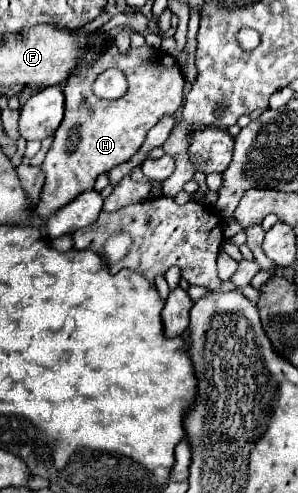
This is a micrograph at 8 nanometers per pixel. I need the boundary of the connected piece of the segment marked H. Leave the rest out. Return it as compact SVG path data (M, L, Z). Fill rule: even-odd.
M109 42L95 64L71 74L63 84L65 118L57 128L53 146L41 166L45 172L45 186L35 206L37 216L47 220L55 210L91 190L99 174L105 174L117 164L127 162L141 148L147 132L163 116L173 116L179 110L183 102L183 84L185 80L175 58L147 44L141 48L131 48L127 54L119 54L117 46ZM107 68L119 68L129 82L127 94L113 102L101 100L91 92L95 78Z

